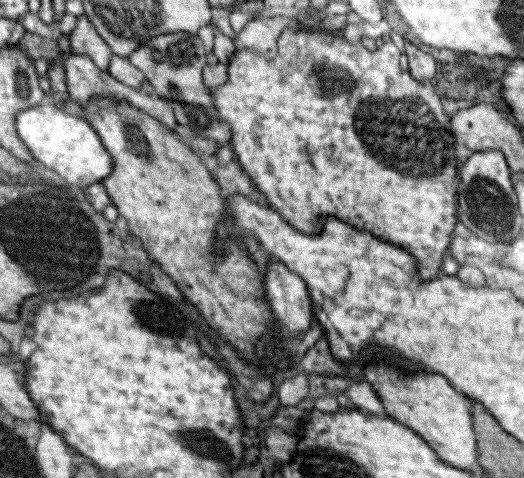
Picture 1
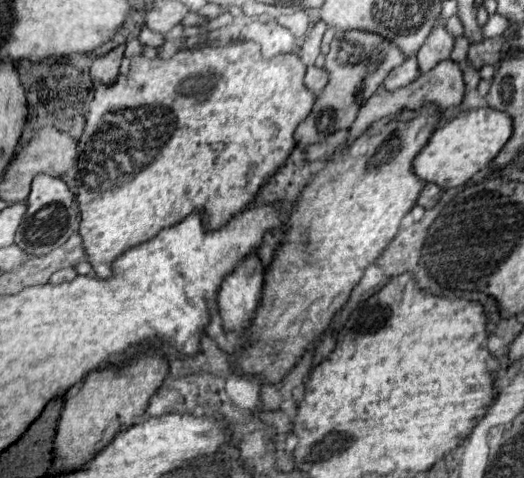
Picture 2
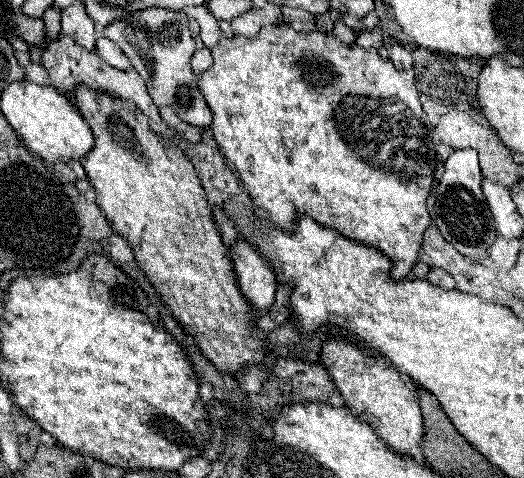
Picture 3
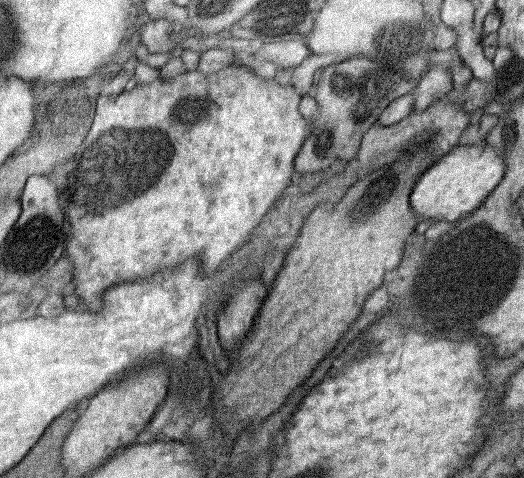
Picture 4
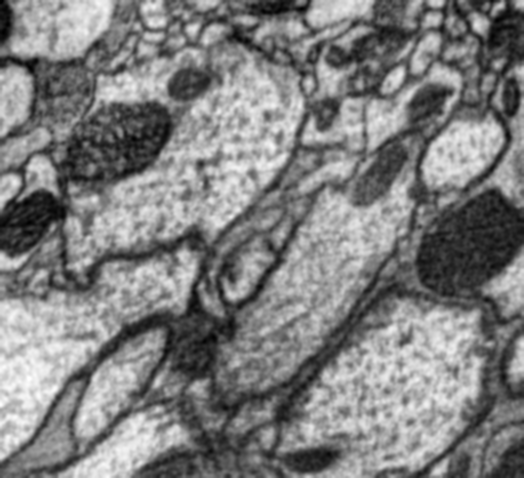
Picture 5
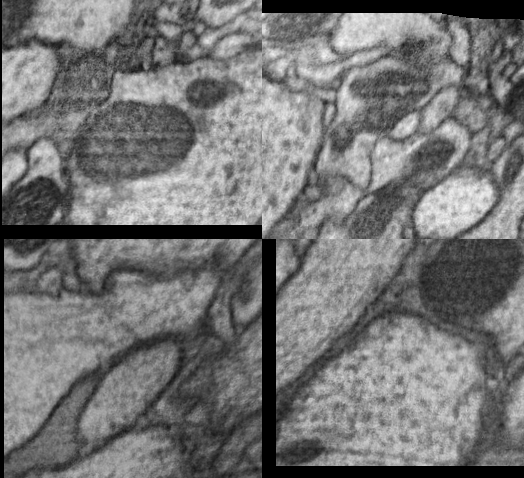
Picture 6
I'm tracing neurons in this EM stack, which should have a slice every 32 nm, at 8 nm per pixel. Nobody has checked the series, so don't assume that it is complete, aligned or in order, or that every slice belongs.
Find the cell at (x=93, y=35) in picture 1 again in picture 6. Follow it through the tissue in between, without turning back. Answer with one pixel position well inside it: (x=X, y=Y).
(x=442, y=106)

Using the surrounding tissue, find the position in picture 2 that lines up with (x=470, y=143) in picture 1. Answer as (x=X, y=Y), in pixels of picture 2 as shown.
(x=63, y=169)

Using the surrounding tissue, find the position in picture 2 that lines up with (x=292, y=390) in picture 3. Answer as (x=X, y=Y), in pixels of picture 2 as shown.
(x=198, y=401)

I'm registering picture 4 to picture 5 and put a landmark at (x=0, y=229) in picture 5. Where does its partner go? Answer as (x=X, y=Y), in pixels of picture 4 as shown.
(x=4, y=253)

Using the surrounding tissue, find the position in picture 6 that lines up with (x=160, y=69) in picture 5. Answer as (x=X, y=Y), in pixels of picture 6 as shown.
(x=177, y=76)

